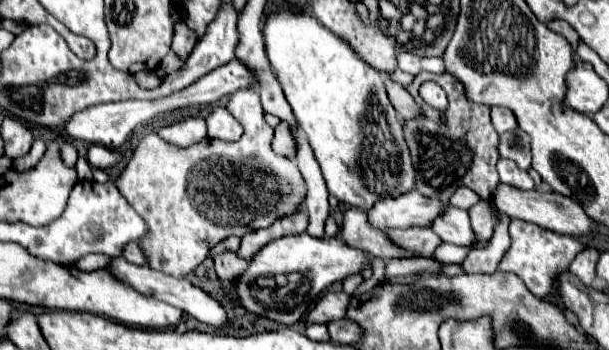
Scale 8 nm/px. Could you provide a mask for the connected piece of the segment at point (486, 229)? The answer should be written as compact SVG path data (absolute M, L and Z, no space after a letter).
M485 200L485 204L479 206L473 206L469 210L469 216L471 216L471 226L475 228L475 234L479 240L489 240L493 236L493 230L499 222L499 216L491 210L489 202Z

